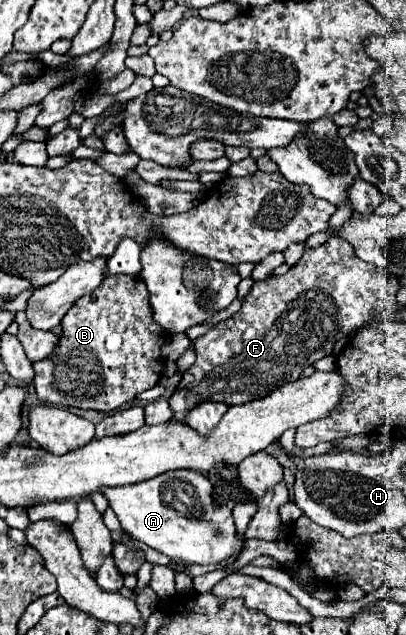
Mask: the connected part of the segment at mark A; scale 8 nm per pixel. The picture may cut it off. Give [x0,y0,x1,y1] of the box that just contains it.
[102,469,244,565]

